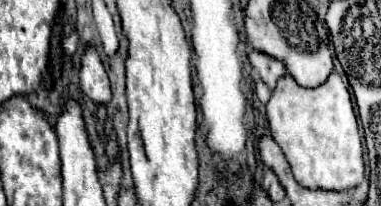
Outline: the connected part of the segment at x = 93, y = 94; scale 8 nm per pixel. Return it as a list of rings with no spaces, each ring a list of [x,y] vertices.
[[[89,45],[81,57],[81,67],[79,67],[79,87],[81,91],[93,99],[97,105],[109,103],[111,101],[111,87],[109,87],[109,77],[105,71],[105,65],[101,61],[101,55],[93,45]]]

